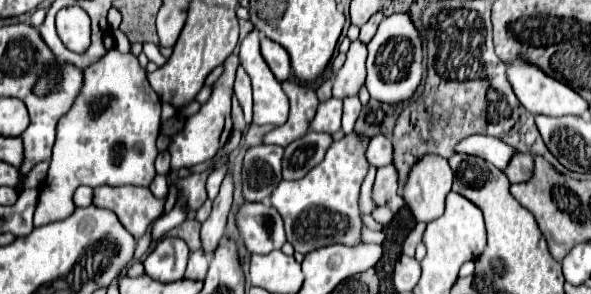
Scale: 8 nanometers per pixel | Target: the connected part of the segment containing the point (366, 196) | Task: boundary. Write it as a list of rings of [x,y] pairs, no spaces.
[[[370,168],[362,186],[360,186],[360,210],[362,210],[362,214],[370,214],[376,208],[376,204],[370,198],[372,184],[374,184],[374,174],[376,174],[376,168]]]

